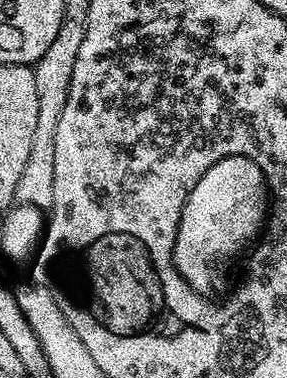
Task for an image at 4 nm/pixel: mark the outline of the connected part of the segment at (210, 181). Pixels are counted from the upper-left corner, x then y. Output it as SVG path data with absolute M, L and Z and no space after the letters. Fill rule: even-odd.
M228 156L212 164L186 201L174 245L174 266L197 294L210 296L213 290L225 291L230 258L263 233L267 218L268 187L256 163L244 156Z

